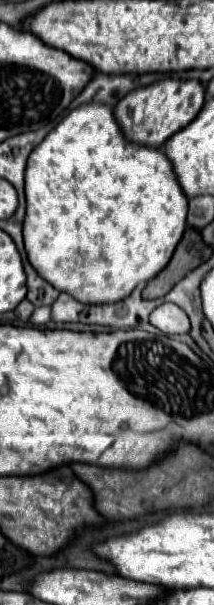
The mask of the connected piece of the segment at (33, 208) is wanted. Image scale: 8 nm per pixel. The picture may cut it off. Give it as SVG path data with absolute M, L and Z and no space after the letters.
M90 102L90 104L74 108L56 128L52 128L46 134L44 142L40 142L40 146L36 146L28 158L26 218L24 218L24 246L28 252L28 260L46 282L56 286L60 292L68 292L68 294L76 296L80 302L88 302L88 304L118 302L118 300L126 298L140 282L148 282L150 278L154 278L170 262L174 248L186 230L186 214L188 214L188 198L186 198L184 190L178 186L178 178L176 178L172 162L158 148L128 142L114 118L114 108L104 106L102 102Z

